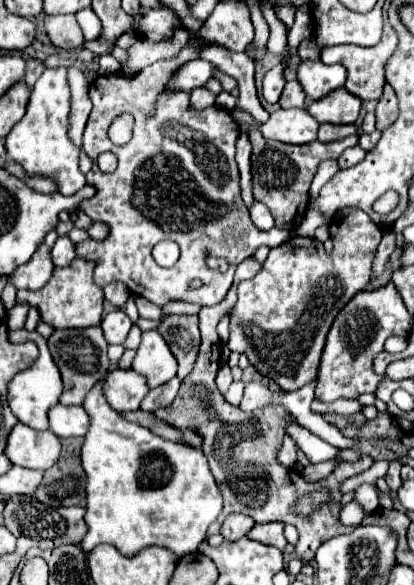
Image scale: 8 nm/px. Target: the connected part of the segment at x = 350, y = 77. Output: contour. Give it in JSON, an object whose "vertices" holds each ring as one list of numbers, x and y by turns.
{"vertices":[[384,23,384,33,378,45,374,47,354,47,354,45,338,45,338,47,326,47,326,51,322,51,322,61,324,63,340,63,346,67,348,75,346,75,346,83,344,89,348,89,352,95,360,97,362,101,378,101,384,89,384,63,386,59,390,59,390,55,394,53,394,47,398,43,398,35,396,31,390,27,390,23]]}

